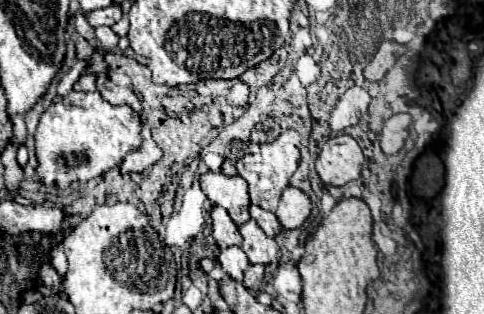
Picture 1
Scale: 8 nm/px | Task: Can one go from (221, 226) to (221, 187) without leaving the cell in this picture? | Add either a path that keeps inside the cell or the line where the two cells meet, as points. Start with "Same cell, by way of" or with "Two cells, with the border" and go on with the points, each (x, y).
Two cells, with the border (213, 206), (221, 206), (222, 208), (225, 208), (226, 212), (228, 212), (228, 214), (230, 215), (230, 218), (232, 218), (232, 220), (239, 227)

